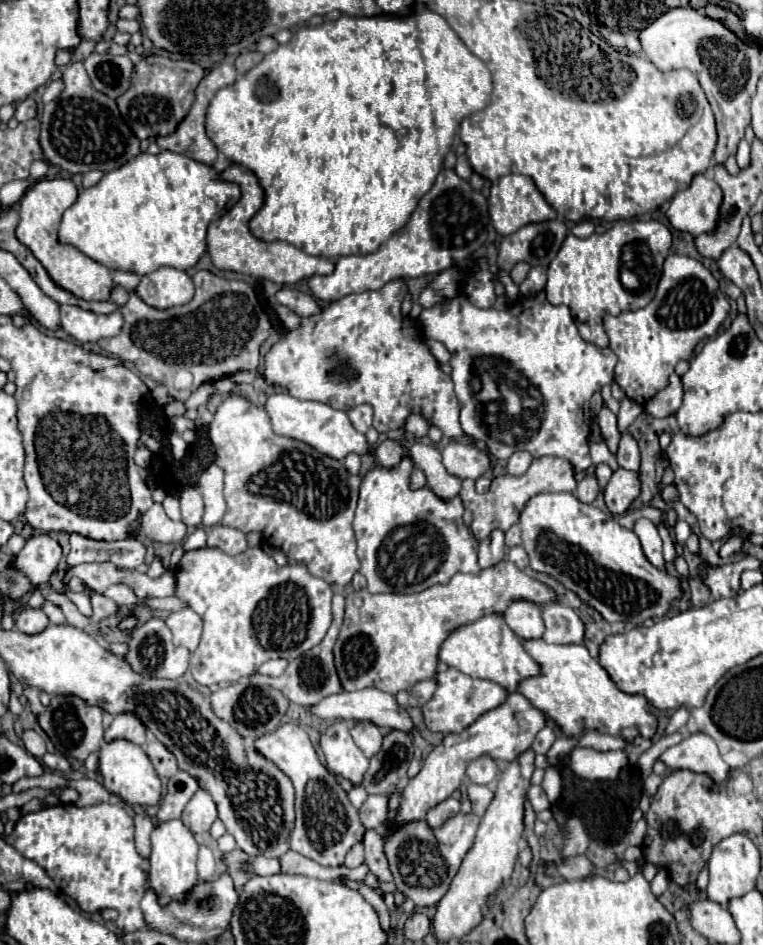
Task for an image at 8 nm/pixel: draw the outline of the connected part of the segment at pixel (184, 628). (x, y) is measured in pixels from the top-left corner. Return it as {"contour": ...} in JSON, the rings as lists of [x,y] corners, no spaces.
{"contour":[[[192,609],[170,613],[170,617],[166,619],[166,625],[170,627],[174,635],[174,643],[178,647],[186,647],[190,653],[196,651],[202,635],[202,619]]]}

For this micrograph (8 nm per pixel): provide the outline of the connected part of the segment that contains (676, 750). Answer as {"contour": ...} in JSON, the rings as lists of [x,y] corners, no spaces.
{"contour":[[[704,733],[690,735],[686,741],[666,749],[660,759],[668,769],[690,769],[696,773],[708,773],[714,781],[724,781],[730,767],[722,761],[712,737]]]}

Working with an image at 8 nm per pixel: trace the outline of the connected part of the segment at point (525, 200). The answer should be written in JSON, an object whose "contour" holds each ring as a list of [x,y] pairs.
{"contour":[[[518,173],[500,177],[492,185],[488,203],[490,203],[490,219],[492,219],[492,225],[494,225],[494,229],[500,235],[510,235],[512,231],[518,231],[520,227],[524,227],[528,223],[540,223],[544,219],[556,219],[556,211],[546,203],[546,199],[538,191],[536,183],[530,177],[518,175]]]}

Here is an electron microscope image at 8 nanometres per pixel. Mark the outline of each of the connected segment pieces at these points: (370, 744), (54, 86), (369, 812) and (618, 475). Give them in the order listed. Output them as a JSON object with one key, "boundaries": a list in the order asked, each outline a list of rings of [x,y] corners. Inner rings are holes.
{"boundaries":[[[[360,721],[350,729],[350,735],[354,739],[354,743],[364,751],[366,757],[376,755],[376,751],[380,751],[382,747],[382,733],[380,729],[370,723],[370,721]]],[[[61,79],[49,83],[46,86],[46,90],[42,96],[43,103],[47,104],[50,101],[53,101],[54,99],[57,99],[60,96],[63,88],[64,88],[64,84]]],[[[370,795],[366,803],[360,807],[360,821],[366,829],[384,827],[388,817],[388,797],[386,795]]],[[[618,469],[612,473],[612,479],[604,489],[604,503],[612,515],[622,515],[630,507],[630,503],[638,497],[638,493],[640,493],[638,473]]]]}

